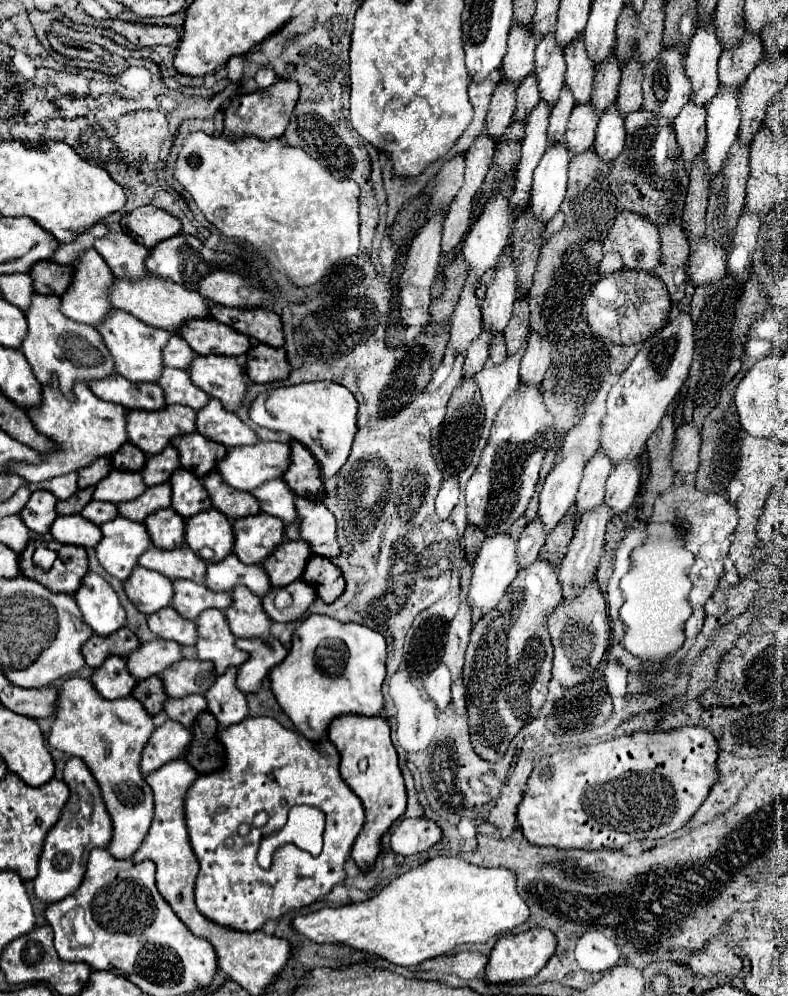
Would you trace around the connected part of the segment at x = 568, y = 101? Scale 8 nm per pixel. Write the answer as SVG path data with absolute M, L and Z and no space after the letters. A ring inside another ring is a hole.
M563 86L559 100L551 110L551 122L549 122L549 132L547 132L549 134L549 142L561 142L563 140L565 128L567 128L567 120L569 120L569 114L571 114L573 106L575 106L573 92L569 92L569 88Z

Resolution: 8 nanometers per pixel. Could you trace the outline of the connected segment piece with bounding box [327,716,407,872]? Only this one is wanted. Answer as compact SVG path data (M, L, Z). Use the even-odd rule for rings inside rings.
M341 716L333 720L327 734L341 756L339 770L341 770L343 780L361 798L363 808L365 808L363 830L359 832L351 848L351 860L361 872L365 872L375 866L375 860L381 854L381 838L403 816L405 806L407 806L407 792L405 792L403 774L399 770L399 760L397 760L399 756L391 742L389 724L381 716L377 718Z

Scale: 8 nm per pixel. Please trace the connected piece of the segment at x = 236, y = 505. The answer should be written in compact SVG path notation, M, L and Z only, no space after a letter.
M213 470L211 474L207 474L203 478L203 486L207 488L207 492L213 500L213 506L231 520L261 514L257 498L249 492L239 492L239 490L231 488L229 484L225 484L217 470Z

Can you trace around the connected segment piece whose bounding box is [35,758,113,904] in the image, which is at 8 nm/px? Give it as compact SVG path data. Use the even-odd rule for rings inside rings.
M81 758L67 760L63 780L69 786L71 796L63 808L59 822L49 830L45 838L43 852L39 858L39 874L35 878L35 896L45 904L59 902L61 898L73 894L83 882L89 850L107 848L113 836L113 822L105 808L99 784Z

